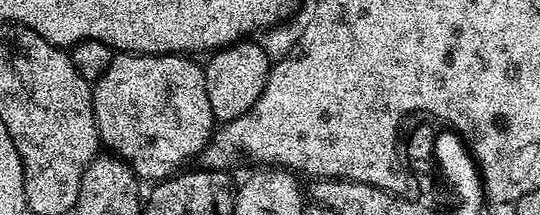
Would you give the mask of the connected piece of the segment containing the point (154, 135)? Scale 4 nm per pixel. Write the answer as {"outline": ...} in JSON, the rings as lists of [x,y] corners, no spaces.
{"outline":[[[120,53],[113,58],[109,68],[102,73],[100,79],[97,80],[92,87],[94,121],[96,122],[98,133],[100,134],[101,144],[103,144],[111,154],[131,164],[132,170],[135,171],[140,181],[146,181],[146,179],[152,179],[151,181],[163,181],[169,178],[169,176],[177,170],[175,167],[178,166],[179,163],[186,162],[187,159],[192,158],[194,155],[199,156],[204,148],[208,146],[208,141],[214,134],[214,120],[212,117],[212,110],[210,109],[210,97],[206,97],[206,77],[204,76],[204,68],[199,62],[196,64],[192,59],[195,58],[189,57],[184,53],[169,53],[167,55]]]}

